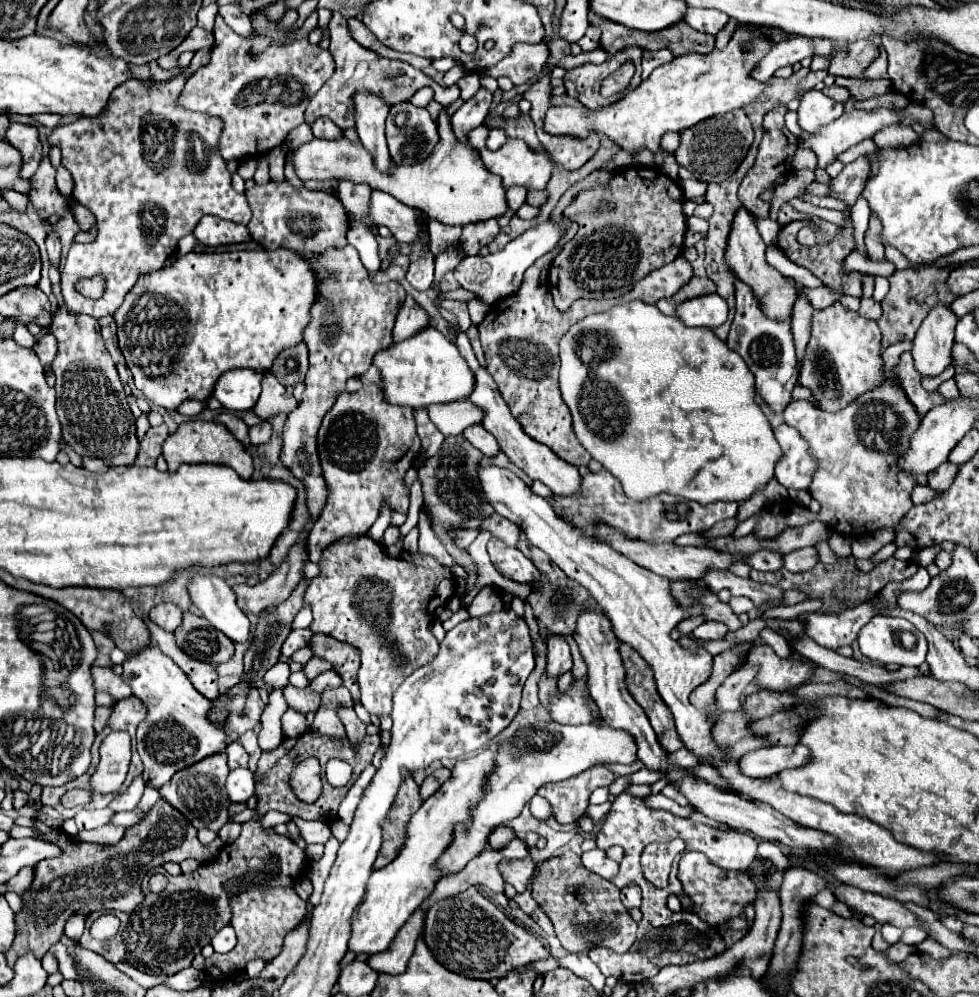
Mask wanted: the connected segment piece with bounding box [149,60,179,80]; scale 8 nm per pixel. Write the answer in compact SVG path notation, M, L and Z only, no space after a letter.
M155 60L149 62L149 70L151 70L151 78L153 78L153 80L169 80L169 78L173 78L175 74L179 74L179 68L177 68L177 70L171 70L171 72L161 70Z

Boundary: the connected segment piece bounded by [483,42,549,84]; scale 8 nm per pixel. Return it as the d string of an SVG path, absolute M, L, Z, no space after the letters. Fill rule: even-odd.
M539 42L539 44L517 44L513 46L511 54L507 58L503 58L497 66L491 66L487 72L493 78L499 76L507 76L511 78L513 84L525 84L531 78L539 76L545 62L549 56L549 48Z

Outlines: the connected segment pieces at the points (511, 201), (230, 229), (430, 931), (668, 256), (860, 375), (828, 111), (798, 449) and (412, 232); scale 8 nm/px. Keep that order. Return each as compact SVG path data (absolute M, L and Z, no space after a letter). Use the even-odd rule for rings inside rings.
M513 186L507 190L506 196L509 207L516 212L524 203L526 194L527 190L523 186Z
M205 216L195 226L193 234L205 246L221 246L233 242L247 242L249 230L243 224L235 224L231 220L221 220L217 216Z
M467 888L465 892L429 908L425 920L425 942L445 968L481 980L503 978L513 968L551 956L537 936L509 920L477 888Z
M633 166L625 168L623 172L615 172L605 186L581 190L575 200L563 210L563 214L571 214L571 218L581 218L579 230L575 238L569 240L551 262L549 290L555 298L555 306L559 310L567 310L577 298L601 300L623 296L635 286L635 282L639 282L653 270L669 264L677 254L681 254L687 228L681 196L683 192L679 190L677 183L665 176L661 170L641 170ZM599 202L609 202L613 206L613 212L597 212ZM553 266L557 270L557 290L553 290Z
M841 302L813 314L813 332L805 350L799 384L813 390L813 400L823 410L837 412L865 390L881 384L881 332L875 320L865 320L859 312L847 310Z
M809 90L801 98L801 106L797 110L799 114L799 126L805 132L817 132L829 122L835 122L845 112L845 106L841 102L835 102L821 90Z
M789 424L777 426L773 434L783 450L783 456L775 464L775 478L789 490L807 490L813 470L817 468L809 446L805 446L805 440L799 438L797 430Z
M371 190L369 218L377 226L387 226L399 242L413 242L417 238L417 216L415 210L399 202L387 192Z

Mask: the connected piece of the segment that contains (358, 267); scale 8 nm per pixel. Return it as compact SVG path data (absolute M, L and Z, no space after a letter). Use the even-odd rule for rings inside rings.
M345 246L341 250L327 250L321 258L311 260L321 278L321 294L311 310L309 328L305 328L305 344L309 348L309 372L305 378L305 392L299 406L289 414L283 428L283 464L307 486L307 502L313 520L317 520L327 490L321 478L317 458L317 426L333 406L339 392L345 390L345 382L351 376L361 376L369 370L373 354L391 346L391 330L395 324L397 308L405 302L405 290L397 282L375 284L369 278L357 250Z

